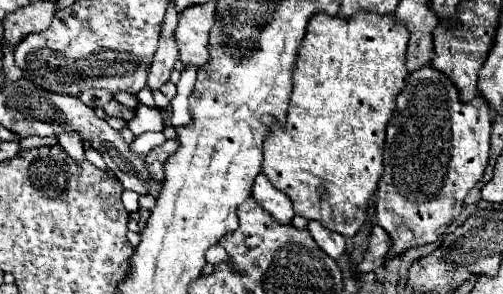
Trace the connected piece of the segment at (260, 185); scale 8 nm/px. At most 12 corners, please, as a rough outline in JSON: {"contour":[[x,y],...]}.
{"contour":[[264,174],[252,196],[278,224],[290,224],[290,198],[276,190]]}

